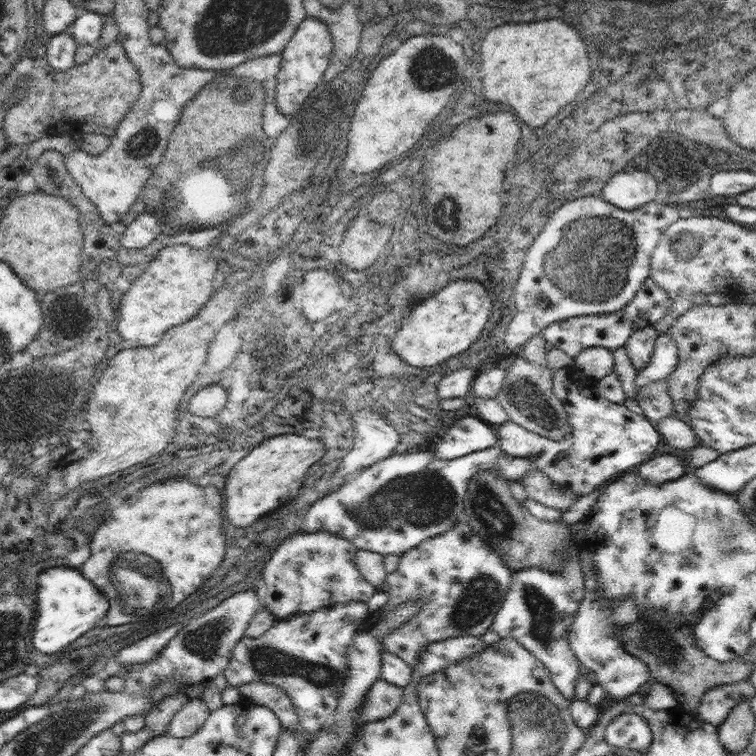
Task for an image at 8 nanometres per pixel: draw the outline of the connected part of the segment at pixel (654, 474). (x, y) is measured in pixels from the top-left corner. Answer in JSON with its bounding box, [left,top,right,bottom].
[638,454,686,484]

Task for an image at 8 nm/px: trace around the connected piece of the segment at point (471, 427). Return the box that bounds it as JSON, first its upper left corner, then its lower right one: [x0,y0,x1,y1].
[434,413,498,460]

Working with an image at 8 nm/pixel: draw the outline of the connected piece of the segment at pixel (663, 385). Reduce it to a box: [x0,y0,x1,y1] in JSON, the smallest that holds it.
[637,380,674,427]

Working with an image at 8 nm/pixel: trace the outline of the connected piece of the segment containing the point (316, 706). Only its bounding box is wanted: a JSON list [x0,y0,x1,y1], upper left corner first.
[224,602,369,733]

